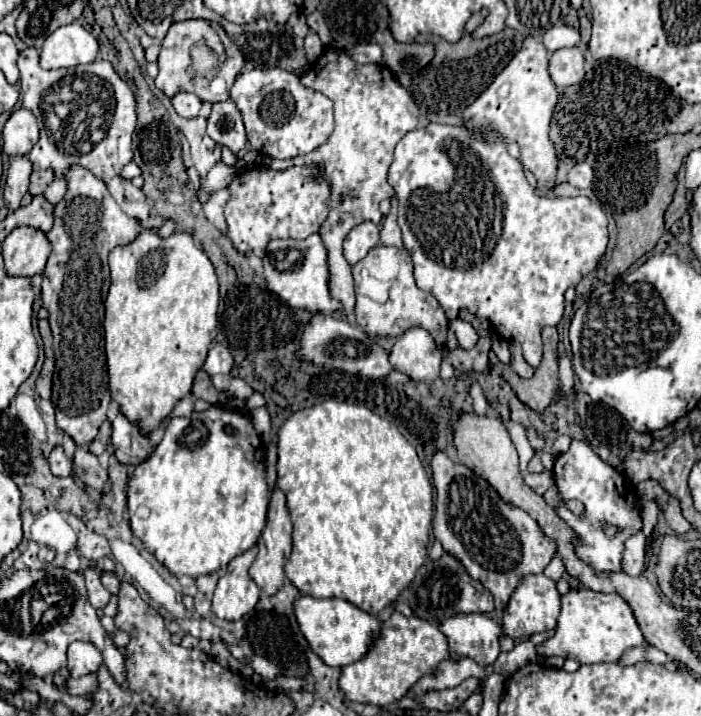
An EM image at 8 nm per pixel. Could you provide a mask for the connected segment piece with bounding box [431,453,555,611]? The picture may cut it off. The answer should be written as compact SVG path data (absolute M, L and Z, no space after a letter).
M435 453L431 469L437 489L433 517L435 539L465 565L473 579L479 579L491 591L495 609L503 611L521 577L543 573L555 555L555 543L541 533L539 525L525 511L505 503L485 479L473 475L465 465L455 465L447 453Z

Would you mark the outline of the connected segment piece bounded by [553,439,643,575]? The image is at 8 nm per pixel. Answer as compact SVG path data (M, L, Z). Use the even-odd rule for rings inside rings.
M571 441L571 447L567 453L559 455L553 467L555 483L559 489L559 507L557 517L569 525L569 529L575 533L573 547L579 559L589 563L589 567L597 575L609 575L609 573L623 573L621 567L621 557L625 549L625 541L635 535L637 531L643 529L643 519L641 519L641 505L639 499L633 491L633 485L623 479L619 471L615 471L611 465L603 463L585 441ZM569 499L579 499L585 505L583 515L573 515L565 503ZM605 527L617 527L619 533L615 537L605 535Z

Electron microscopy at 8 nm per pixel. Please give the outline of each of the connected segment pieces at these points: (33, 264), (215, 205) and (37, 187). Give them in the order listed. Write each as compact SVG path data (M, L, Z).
M32 227L16 228L3 241L5 271L9 275L33 277L43 273L51 253L49 239L43 231Z
M219 189L219 191L213 191L207 199L207 203L203 203L203 211L205 211L205 217L219 229L225 233L225 217L223 217L223 205L227 203L229 199L229 193L227 189Z
M45 169L45 171L35 171L31 175L31 185L29 185L29 193L31 195L41 195L45 191L45 187L53 181L53 171Z

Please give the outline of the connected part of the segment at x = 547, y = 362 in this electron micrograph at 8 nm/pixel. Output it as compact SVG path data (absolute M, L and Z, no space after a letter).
M545 327L543 329L543 347L545 355L541 365L535 369L535 375L531 379L521 379L517 373L503 363L497 363L493 369L499 373L515 391L519 401L527 407L531 407L537 413L543 413L553 397L559 393L559 371L557 371L557 329Z

